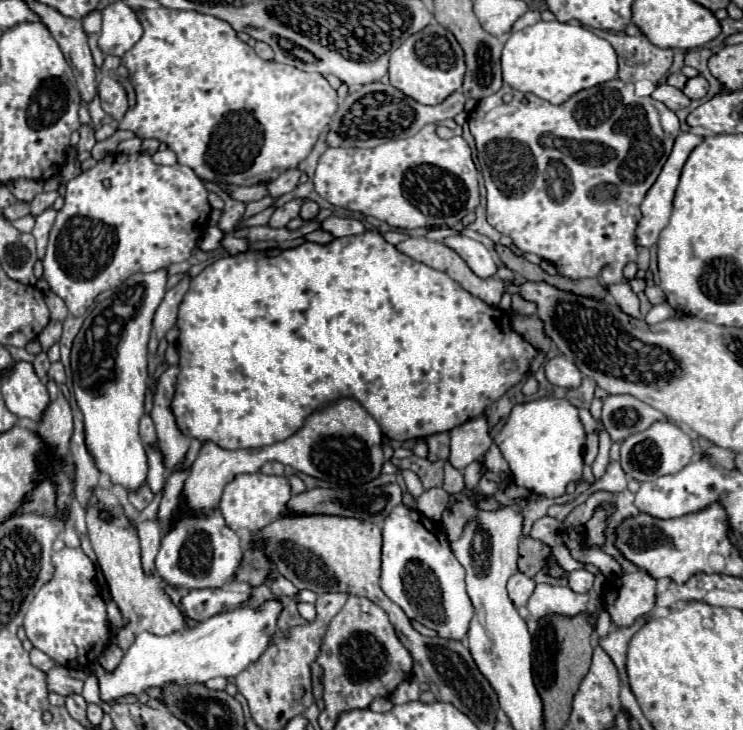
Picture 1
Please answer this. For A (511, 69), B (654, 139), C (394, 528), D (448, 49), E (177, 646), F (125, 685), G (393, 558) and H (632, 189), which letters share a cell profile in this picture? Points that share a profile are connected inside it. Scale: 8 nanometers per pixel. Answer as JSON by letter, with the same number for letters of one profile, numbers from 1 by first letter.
{"A":1,"B":2,"C":3,"D":4,"E":5,"F":5,"G":3,"H":2}

